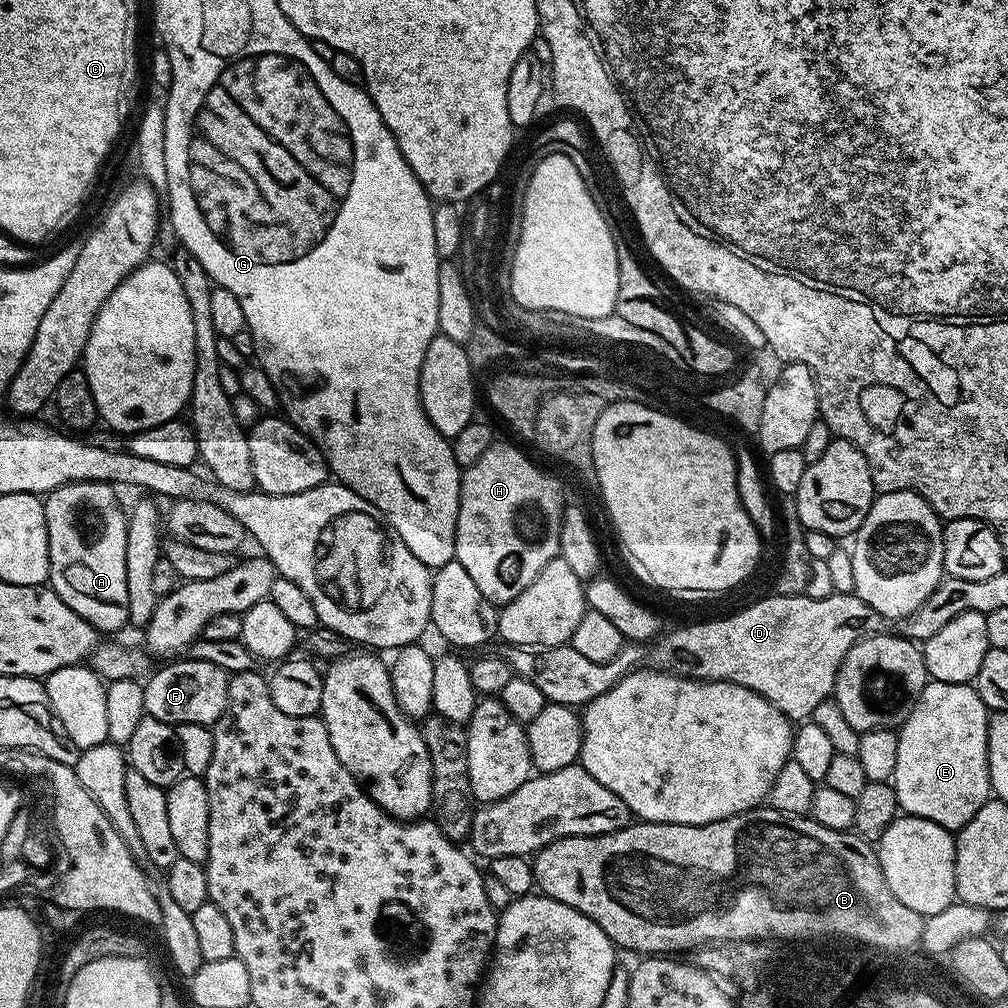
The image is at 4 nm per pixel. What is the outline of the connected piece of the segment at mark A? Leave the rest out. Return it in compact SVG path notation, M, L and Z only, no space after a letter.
M74 482L47 493L44 500L50 587L74 614L86 618L100 634L116 632L128 624L128 518L125 509L120 509L116 492L113 485L102 482Z

